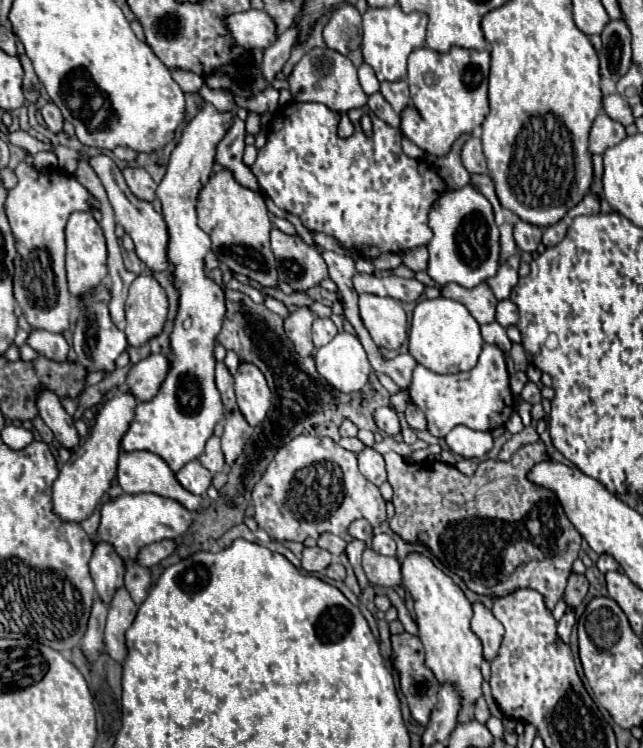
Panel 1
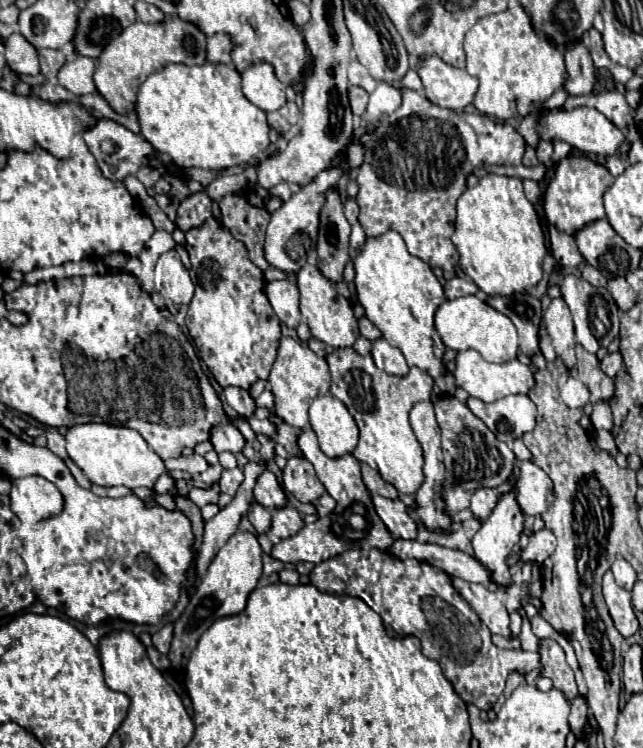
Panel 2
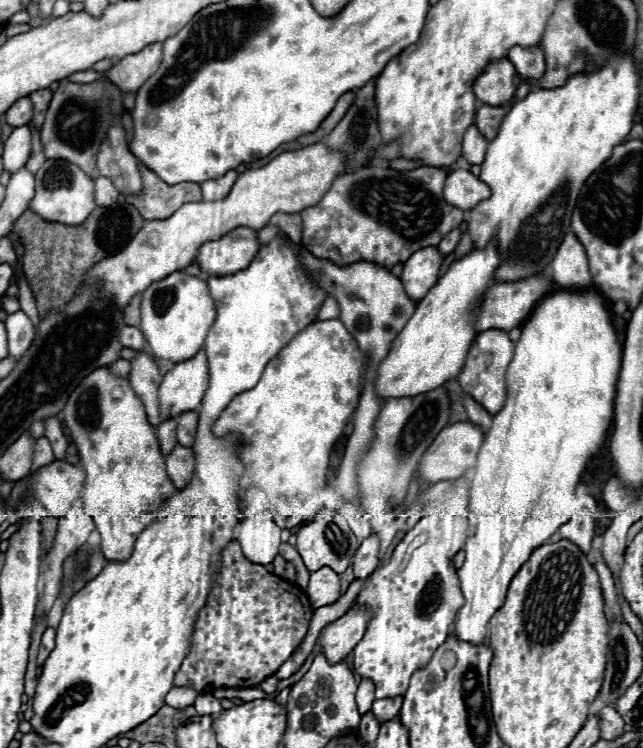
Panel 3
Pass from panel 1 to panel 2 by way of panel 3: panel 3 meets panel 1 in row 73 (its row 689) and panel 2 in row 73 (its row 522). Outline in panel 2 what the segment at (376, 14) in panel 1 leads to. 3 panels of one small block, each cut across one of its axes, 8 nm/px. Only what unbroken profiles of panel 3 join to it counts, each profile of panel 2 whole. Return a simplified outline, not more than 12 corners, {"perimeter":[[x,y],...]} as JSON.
{"perimeter":[[438,56],[414,70],[424,98],[448,110],[472,102],[478,80]]}

